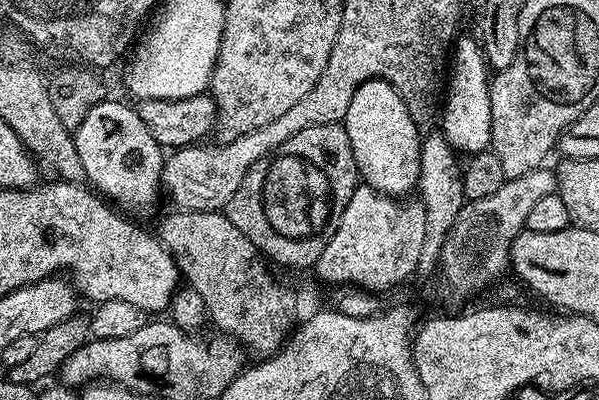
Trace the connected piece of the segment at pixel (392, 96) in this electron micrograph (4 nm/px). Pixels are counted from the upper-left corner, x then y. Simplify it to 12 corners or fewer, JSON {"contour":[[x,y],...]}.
{"contour":[[384,81],[353,91],[341,124],[358,176],[416,188],[421,129]]}

